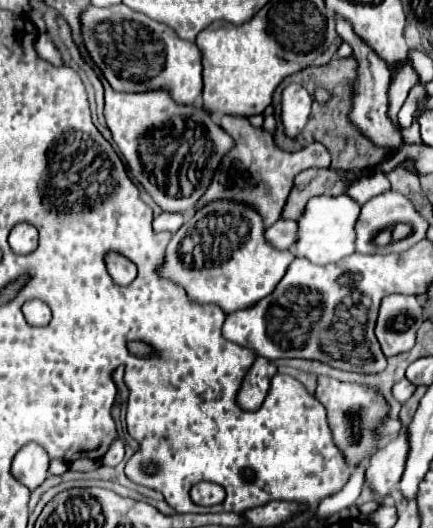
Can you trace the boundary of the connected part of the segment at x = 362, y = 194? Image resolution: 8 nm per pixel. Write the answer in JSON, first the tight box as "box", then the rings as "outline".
{"box":[347,172,389,204],"outline":[[[373,172],[373,174],[365,176],[365,178],[355,180],[355,182],[349,186],[347,194],[349,194],[355,202],[365,204],[369,198],[373,198],[373,196],[377,196],[377,194],[383,194],[383,192],[387,192],[387,190],[389,190],[389,180],[387,180],[387,176],[385,176],[383,172]]]}

